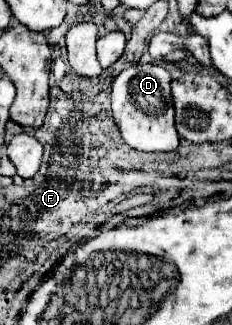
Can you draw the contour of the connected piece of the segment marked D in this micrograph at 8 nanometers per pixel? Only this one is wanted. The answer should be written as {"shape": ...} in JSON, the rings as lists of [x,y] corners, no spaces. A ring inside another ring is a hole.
{"shape":[[[133,65],[123,69],[113,79],[111,103],[113,119],[121,131],[123,141],[137,151],[175,151],[179,135],[175,129],[175,109],[171,99],[173,75],[161,65]]]}

